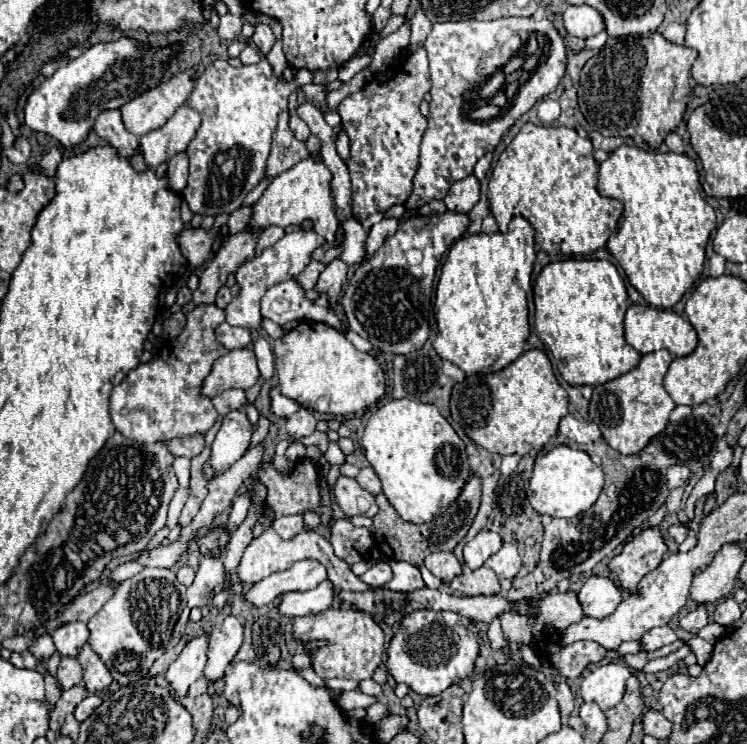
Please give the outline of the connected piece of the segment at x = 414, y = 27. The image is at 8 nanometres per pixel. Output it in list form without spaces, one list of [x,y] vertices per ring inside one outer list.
[[[419,5],[411,19],[411,49],[415,49],[415,45],[421,45],[429,31],[431,31],[431,21],[427,19],[423,7]]]

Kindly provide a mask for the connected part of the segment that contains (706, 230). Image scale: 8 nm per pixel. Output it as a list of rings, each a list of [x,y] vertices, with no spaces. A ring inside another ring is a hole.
[[[619,147],[607,161],[599,163],[597,191],[603,197],[611,197],[623,203],[623,221],[619,229],[609,237],[607,249],[617,263],[621,263],[629,283],[643,295],[643,299],[657,309],[671,309],[693,287],[703,273],[705,247],[711,231],[715,229],[715,211],[701,197],[699,173],[693,159],[677,153],[651,153],[637,147]]]

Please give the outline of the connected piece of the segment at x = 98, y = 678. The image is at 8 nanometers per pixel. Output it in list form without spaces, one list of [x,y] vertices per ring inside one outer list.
[[[89,643],[81,649],[77,659],[83,665],[83,681],[89,691],[97,693],[97,691],[103,691],[105,687],[109,687],[109,683],[113,681],[111,673],[105,667],[105,663],[101,661],[101,657],[91,649]]]

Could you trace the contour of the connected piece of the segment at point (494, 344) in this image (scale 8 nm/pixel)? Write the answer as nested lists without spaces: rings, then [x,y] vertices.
[[[515,217],[509,231],[503,233],[479,233],[459,239],[447,255],[441,269],[441,279],[436,286],[434,312],[437,317],[437,337],[432,342],[437,355],[445,361],[455,363],[467,375],[489,375],[507,367],[515,361],[529,337],[529,317],[527,317],[527,289],[531,283],[533,263],[535,263],[535,231],[527,219]]]

